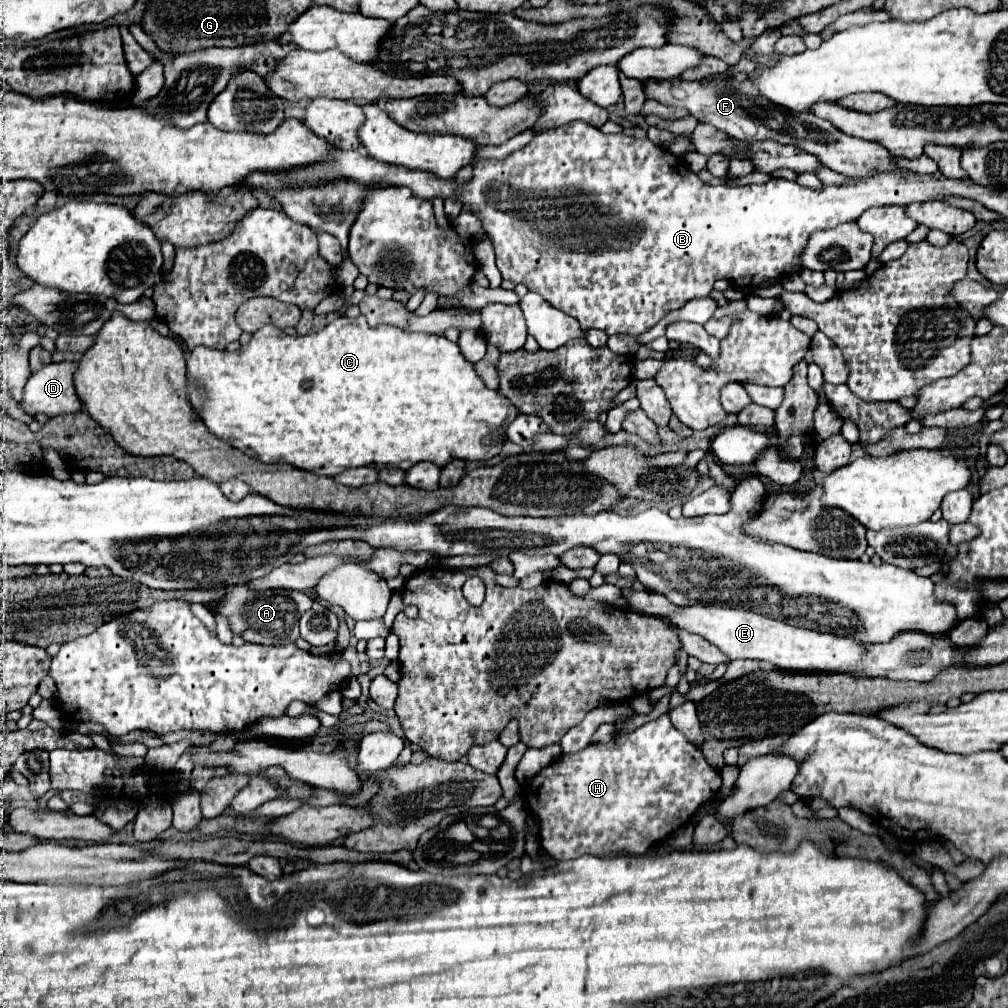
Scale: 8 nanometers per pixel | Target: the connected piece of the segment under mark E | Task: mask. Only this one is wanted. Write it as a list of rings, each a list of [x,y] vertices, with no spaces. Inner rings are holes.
[[[688,605],[680,607],[668,621],[684,631],[696,633],[722,649],[730,659],[758,659],[768,661],[784,671],[824,671],[838,673],[840,669],[854,667],[866,653],[866,645],[854,637],[836,637],[832,633],[816,633],[804,627],[794,627],[784,621],[762,617],[754,611],[726,609],[718,605]]]

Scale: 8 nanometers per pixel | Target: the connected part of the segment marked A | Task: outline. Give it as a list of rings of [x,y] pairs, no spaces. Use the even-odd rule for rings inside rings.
[[[236,585],[226,591],[226,595],[216,603],[214,613],[228,619],[230,631],[240,635],[246,643],[258,645],[286,645],[298,639],[298,621],[304,611],[312,607],[310,595],[304,591],[290,591],[290,589],[268,589],[256,591],[250,595],[246,585]]]

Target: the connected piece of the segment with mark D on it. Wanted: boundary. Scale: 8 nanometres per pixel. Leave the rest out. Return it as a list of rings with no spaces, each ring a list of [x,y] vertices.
[[[60,361],[32,373],[24,387],[24,401],[20,407],[28,415],[44,413],[48,417],[80,411],[82,401],[74,389],[76,367],[74,361]]]

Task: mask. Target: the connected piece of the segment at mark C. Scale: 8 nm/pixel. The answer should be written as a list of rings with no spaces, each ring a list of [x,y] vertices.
[[[362,315],[356,319],[336,317],[322,331],[308,333],[304,337],[290,337],[274,325],[264,325],[262,329],[258,329],[252,335],[252,341],[248,345],[240,347],[238,351],[230,353],[230,351],[198,347],[188,355],[186,365],[188,365],[188,379],[192,383],[200,383],[200,387],[202,387],[202,391],[190,389],[190,401],[192,401],[194,409],[198,409],[206,427],[216,437],[232,443],[236,449],[240,449],[246,455],[256,457],[264,463],[290,463],[298,469],[304,469],[304,471],[316,473],[316,475],[326,475],[326,477],[334,477],[352,467],[372,467],[372,469],[400,467],[402,471],[406,471],[420,461],[430,461],[438,467],[446,467],[454,459],[462,459],[462,461],[490,459],[498,453],[500,445],[504,443],[504,427],[508,427],[512,423],[512,411],[514,411],[514,417],[520,415],[520,411],[512,405],[512,401],[508,401],[500,391],[492,391],[482,383],[482,379],[474,371],[474,365],[470,361],[466,361],[464,355],[460,353],[458,343],[448,341],[444,335],[406,333],[406,331],[402,331],[398,327],[390,327],[390,325],[380,325],[378,329],[370,329]]]

